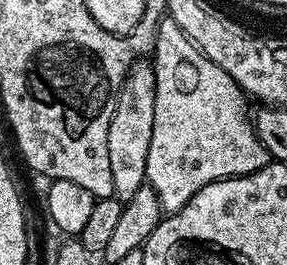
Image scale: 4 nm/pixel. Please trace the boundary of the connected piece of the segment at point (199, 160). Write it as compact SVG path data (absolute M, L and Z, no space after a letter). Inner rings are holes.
M170 17L159 22L153 66L157 101L153 109L153 137L149 141L147 183L157 193L164 212L181 210L197 192L205 189L205 185L222 179L236 179L239 175L251 175L267 166L269 156L265 145L257 137L249 111L247 115L249 99L243 88L235 84L225 69L213 65L209 57L202 55L194 41Z

